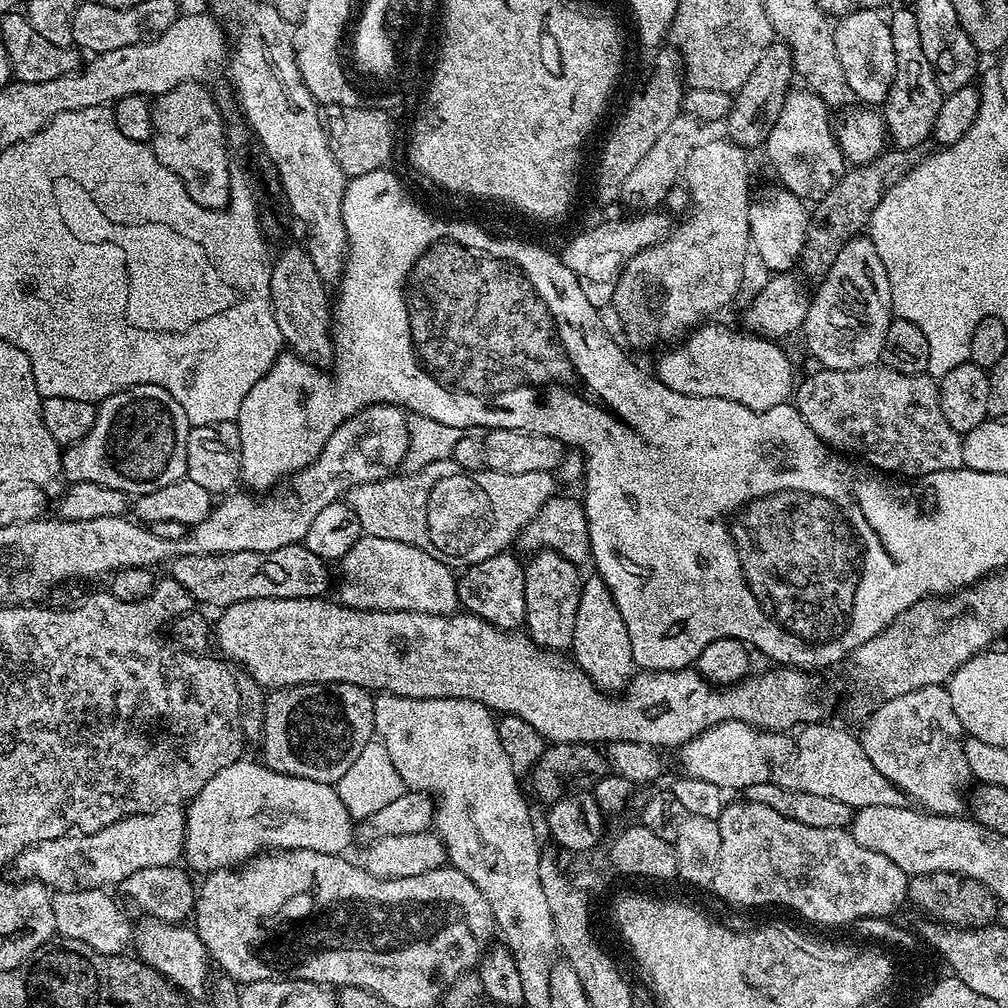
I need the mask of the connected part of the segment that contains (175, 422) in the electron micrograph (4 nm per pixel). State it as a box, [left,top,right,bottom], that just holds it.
[63,384,189,498]

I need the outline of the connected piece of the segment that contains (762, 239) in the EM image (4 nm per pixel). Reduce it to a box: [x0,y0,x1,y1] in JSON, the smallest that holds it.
[748,183,810,273]

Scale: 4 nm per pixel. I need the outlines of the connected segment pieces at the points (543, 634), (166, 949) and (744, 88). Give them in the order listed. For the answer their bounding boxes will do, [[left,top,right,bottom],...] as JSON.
[[524,551,582,653],[134,918,210,997],[726,42,794,150]]

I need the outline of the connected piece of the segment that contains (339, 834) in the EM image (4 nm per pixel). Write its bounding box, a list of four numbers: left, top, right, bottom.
[182,759,354,873]

